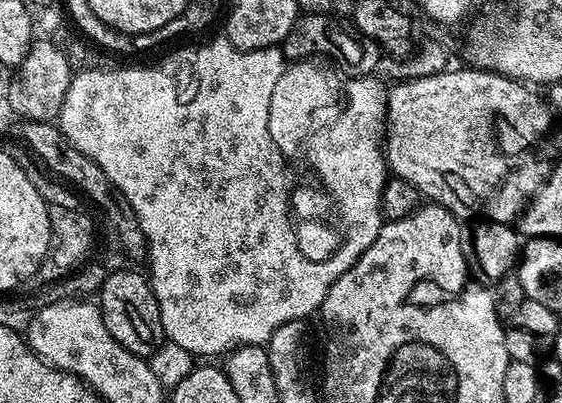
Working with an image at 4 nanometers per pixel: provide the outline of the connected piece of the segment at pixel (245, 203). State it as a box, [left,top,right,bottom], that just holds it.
[59,36,387,356]

